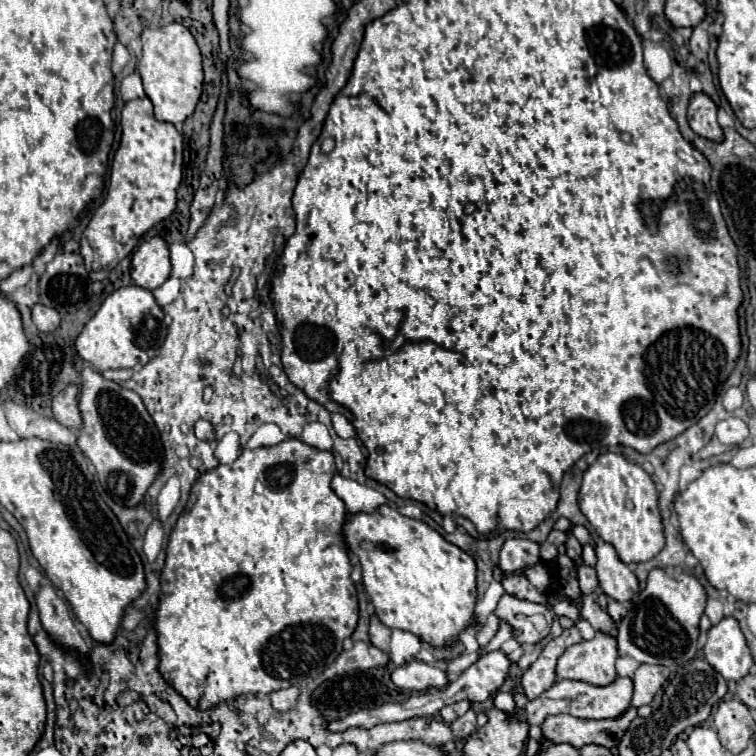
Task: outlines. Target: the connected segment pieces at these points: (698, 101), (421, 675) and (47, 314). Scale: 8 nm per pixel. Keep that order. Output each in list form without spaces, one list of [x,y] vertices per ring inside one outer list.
[[[694,93],[688,105],[688,123],[700,137],[722,141],[722,129],[716,121],[716,103],[706,93]]]
[[[414,661],[404,667],[398,667],[392,673],[392,681],[394,685],[410,691],[432,691],[432,689],[442,689],[450,683],[444,669],[422,661]]]
[[[38,303],[32,309],[32,321],[38,327],[38,331],[48,333],[48,331],[54,331],[60,325],[60,315],[56,313],[56,309],[50,309],[50,307]]]

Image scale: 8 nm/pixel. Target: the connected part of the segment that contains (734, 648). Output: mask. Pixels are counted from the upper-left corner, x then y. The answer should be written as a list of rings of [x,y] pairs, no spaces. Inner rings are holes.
[[[724,617],[720,623],[712,625],[706,635],[706,661],[728,681],[738,681],[740,677],[744,677],[754,661],[738,621],[734,617]]]

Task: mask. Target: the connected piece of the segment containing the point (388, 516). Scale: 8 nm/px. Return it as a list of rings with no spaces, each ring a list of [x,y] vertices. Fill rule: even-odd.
[[[380,505],[374,513],[352,513],[344,521],[342,537],[346,547],[358,557],[362,567],[362,583],[376,615],[390,629],[406,629],[416,633],[422,641],[440,647],[444,639],[456,641],[458,633],[474,621],[476,605],[476,563],[456,545],[448,543],[440,533],[424,521],[416,521],[398,513],[390,505]]]

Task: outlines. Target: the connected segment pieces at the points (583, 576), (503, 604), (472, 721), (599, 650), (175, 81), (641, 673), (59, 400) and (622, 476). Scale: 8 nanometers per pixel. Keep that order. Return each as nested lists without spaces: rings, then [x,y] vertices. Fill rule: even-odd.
[[[578,563],[576,565],[576,575],[578,575],[578,583],[580,583],[580,589],[584,593],[590,593],[590,591],[596,591],[598,589],[598,577],[596,577],[596,571],[594,567],[586,565],[586,563]]]
[[[508,593],[502,595],[494,613],[500,621],[512,627],[514,639],[520,645],[536,645],[538,641],[542,641],[550,633],[554,619],[552,611],[546,605],[522,601]]]
[[[468,711],[462,717],[458,717],[450,727],[452,727],[452,733],[454,733],[454,737],[458,741],[470,737],[476,731],[476,715],[474,715],[474,711]]]
[[[598,631],[594,639],[580,641],[564,651],[558,659],[556,677],[586,681],[592,685],[608,685],[616,679],[616,657],[616,639]]]
[[[170,23],[158,29],[144,29],[142,43],[144,47],[138,71],[144,81],[144,91],[154,105],[154,117],[172,125],[184,123],[198,105],[204,81],[202,55],[192,33],[182,23]]]
[[[640,665],[632,675],[632,681],[634,681],[632,705],[634,707],[648,705],[668,675],[670,675],[670,669],[664,665]]]
[[[68,385],[68,389],[64,389],[64,393],[58,393],[52,401],[52,417],[68,427],[68,429],[78,429],[82,425],[82,417],[78,411],[78,387],[76,385]]]
[[[602,453],[594,465],[584,471],[578,503],[594,531],[610,543],[620,561],[646,563],[664,547],[664,525],[658,509],[658,491],[650,475],[636,463],[628,463],[622,455]]]

